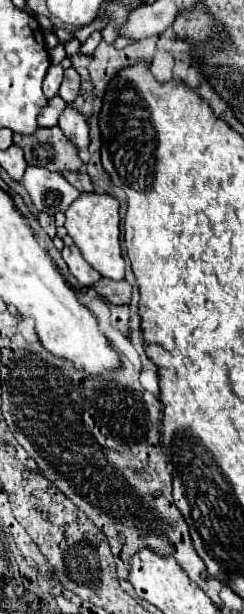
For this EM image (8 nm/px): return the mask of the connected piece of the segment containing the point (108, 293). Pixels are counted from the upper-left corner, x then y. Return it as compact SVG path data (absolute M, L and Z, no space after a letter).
M100 279L94 285L94 291L108 303L112 305L126 305L130 303L132 297L132 287L126 281L110 281L110 279Z

